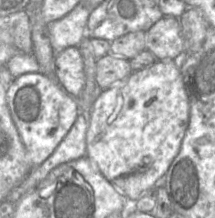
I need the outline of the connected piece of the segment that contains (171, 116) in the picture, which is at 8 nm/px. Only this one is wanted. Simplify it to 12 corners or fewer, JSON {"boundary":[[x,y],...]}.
{"boundary":[[179,59],[89,113],[86,156],[127,201],[153,192],[190,104]]}

